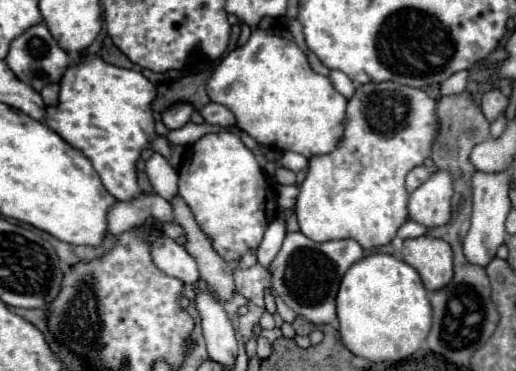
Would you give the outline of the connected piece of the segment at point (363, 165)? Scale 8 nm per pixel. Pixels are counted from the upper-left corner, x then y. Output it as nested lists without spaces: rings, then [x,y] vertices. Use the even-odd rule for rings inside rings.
[[[369,82],[359,86],[347,104],[345,138],[339,142],[337,150],[309,160],[309,172],[297,196],[297,220],[301,232],[315,242],[353,238],[363,248],[389,244],[399,226],[407,220],[409,194],[405,190],[405,176],[429,158],[435,124],[435,100],[423,90],[401,86],[397,82]]]

